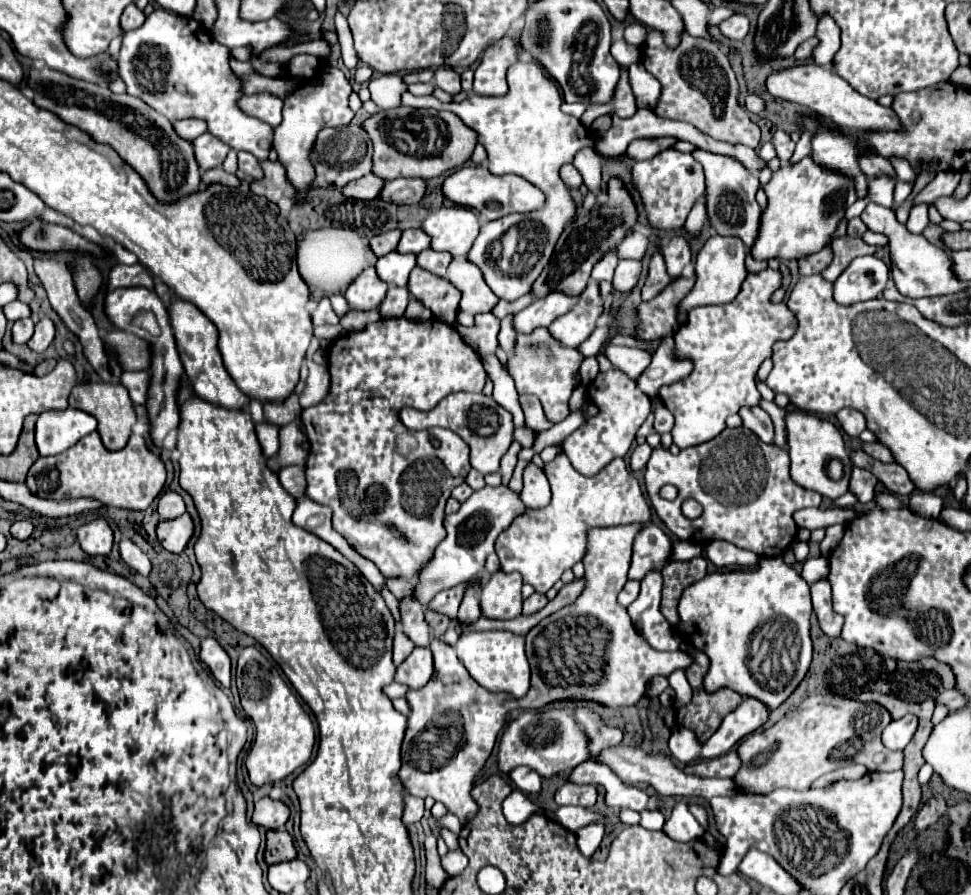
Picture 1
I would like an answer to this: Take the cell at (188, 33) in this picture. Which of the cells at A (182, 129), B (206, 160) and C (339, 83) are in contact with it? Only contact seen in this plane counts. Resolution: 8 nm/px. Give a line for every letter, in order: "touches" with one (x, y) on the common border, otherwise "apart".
A: touches (194, 117)
B: touches (219, 138)
C: touches (273, 137)

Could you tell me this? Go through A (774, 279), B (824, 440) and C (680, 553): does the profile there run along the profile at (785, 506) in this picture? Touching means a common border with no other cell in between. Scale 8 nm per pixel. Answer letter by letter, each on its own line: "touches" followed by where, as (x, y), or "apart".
A: touches (704, 441)
B: touches (795, 481)
C: touches (690, 540)

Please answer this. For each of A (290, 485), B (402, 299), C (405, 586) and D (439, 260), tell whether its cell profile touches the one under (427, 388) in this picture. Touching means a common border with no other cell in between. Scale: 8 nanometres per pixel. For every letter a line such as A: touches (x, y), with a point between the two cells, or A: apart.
A: touches (306, 479)
B: touches (392, 316)
C: touches (400, 577)
D: apart

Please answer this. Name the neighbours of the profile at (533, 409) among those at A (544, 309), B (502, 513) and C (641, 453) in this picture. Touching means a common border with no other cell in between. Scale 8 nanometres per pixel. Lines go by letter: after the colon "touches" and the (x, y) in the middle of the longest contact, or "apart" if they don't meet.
A: apart
B: apart
C: apart

